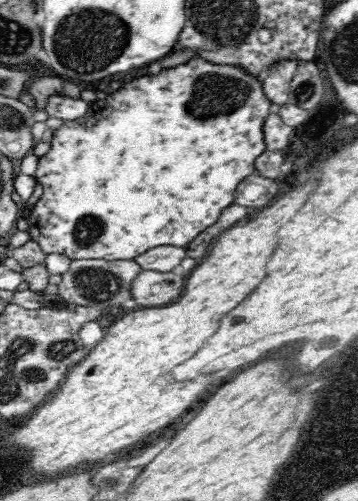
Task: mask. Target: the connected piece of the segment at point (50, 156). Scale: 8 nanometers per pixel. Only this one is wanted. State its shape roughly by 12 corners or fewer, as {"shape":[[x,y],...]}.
{"shape":[[204,59],[53,131],[27,232],[133,260],[218,221],[261,79]]}

